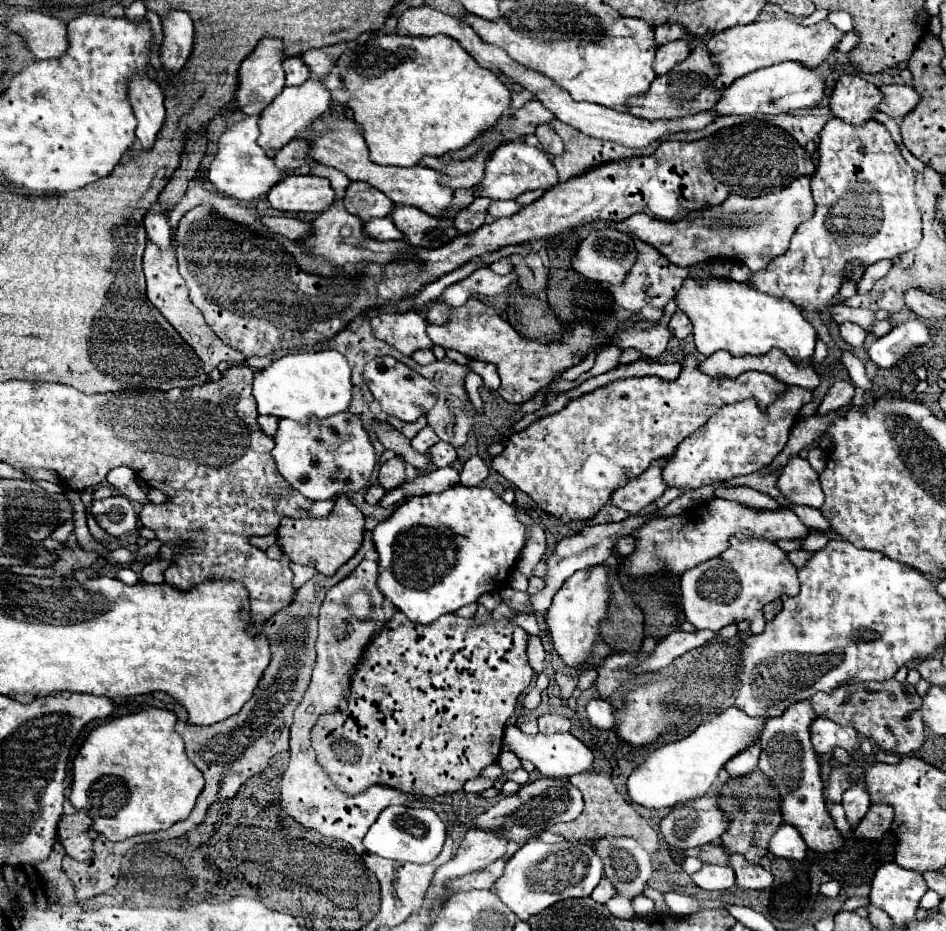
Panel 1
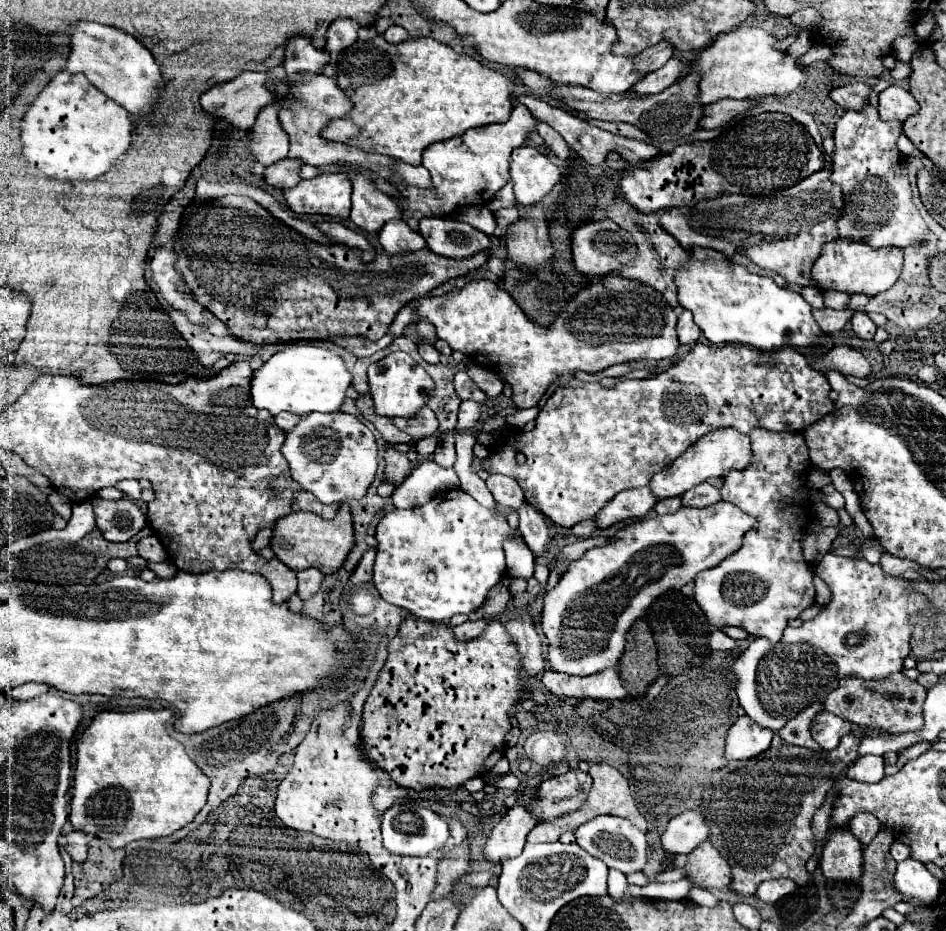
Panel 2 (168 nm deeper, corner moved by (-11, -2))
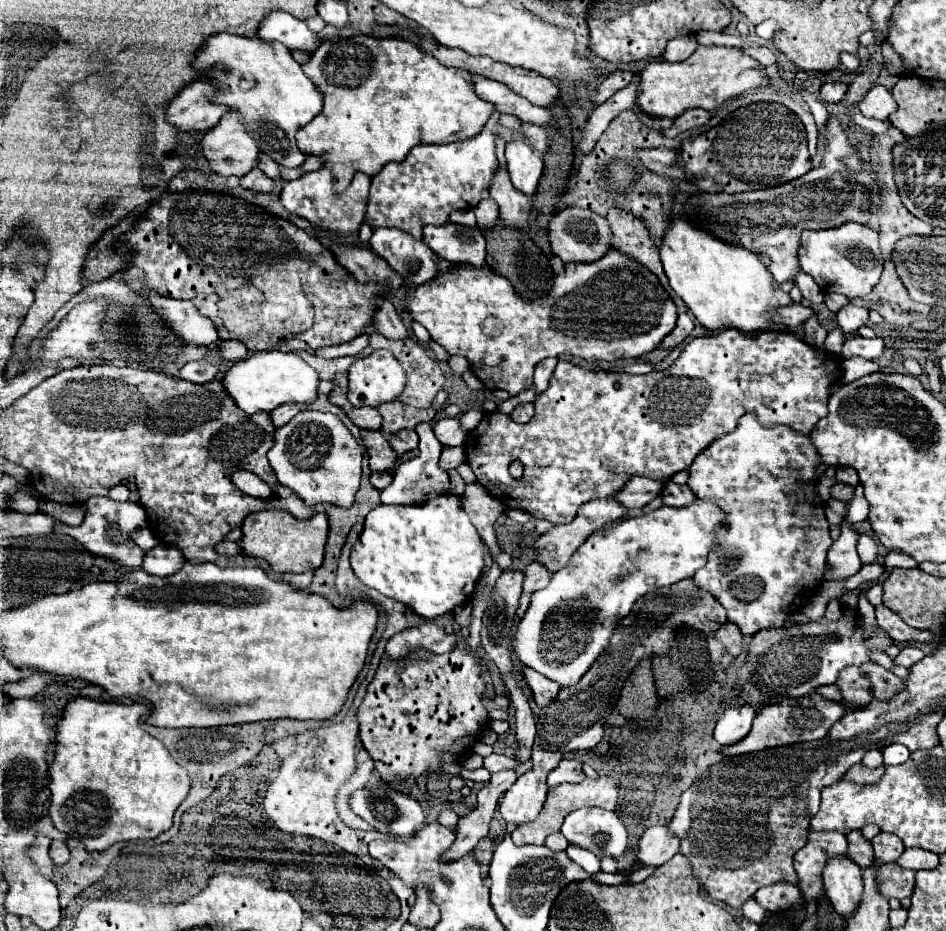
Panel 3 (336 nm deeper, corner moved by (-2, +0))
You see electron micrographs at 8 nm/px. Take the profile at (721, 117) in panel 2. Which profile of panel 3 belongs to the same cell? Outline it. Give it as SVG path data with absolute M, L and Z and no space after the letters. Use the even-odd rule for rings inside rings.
M689 109L683 115L679 115L669 129L663 129L661 133L663 133L663 137L677 137L683 131L705 125L709 121L709 117L711 117L711 113L705 111L705 109Z

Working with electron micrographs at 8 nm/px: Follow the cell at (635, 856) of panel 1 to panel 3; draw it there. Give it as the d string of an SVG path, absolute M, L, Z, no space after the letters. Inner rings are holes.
M583 807L565 817L561 833L571 845L593 851L595 855L619 857L627 849L627 829L613 811Z

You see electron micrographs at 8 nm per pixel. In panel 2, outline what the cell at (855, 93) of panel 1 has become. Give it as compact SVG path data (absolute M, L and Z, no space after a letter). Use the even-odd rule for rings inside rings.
M850 83L838 89L830 91L830 97L842 107L842 109L862 109L862 105L868 103L872 93L872 85L868 83Z

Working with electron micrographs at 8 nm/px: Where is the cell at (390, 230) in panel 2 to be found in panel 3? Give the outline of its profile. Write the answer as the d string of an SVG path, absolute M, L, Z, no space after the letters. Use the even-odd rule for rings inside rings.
M375 229L369 247L413 285L423 285L433 279L439 269L439 257L427 243L401 229Z

